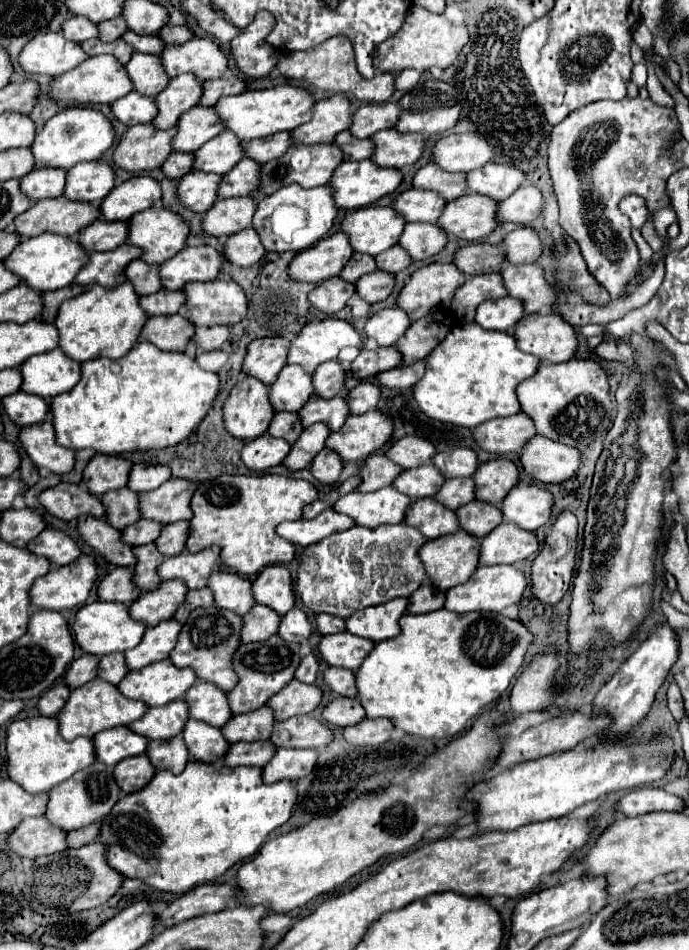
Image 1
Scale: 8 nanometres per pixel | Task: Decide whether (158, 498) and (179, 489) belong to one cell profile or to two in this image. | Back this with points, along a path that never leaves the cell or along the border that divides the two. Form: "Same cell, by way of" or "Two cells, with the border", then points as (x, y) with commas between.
Same cell, by way of (166, 489)

